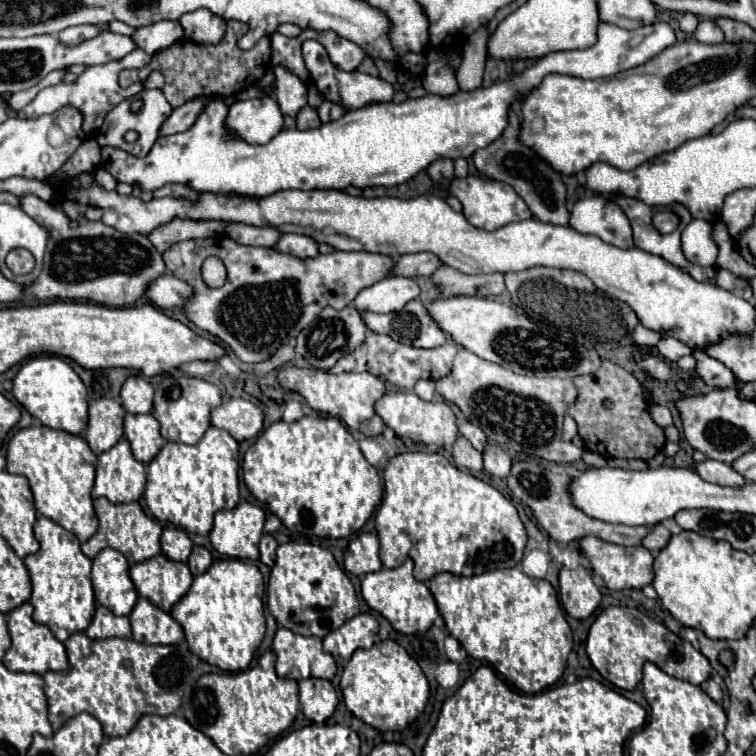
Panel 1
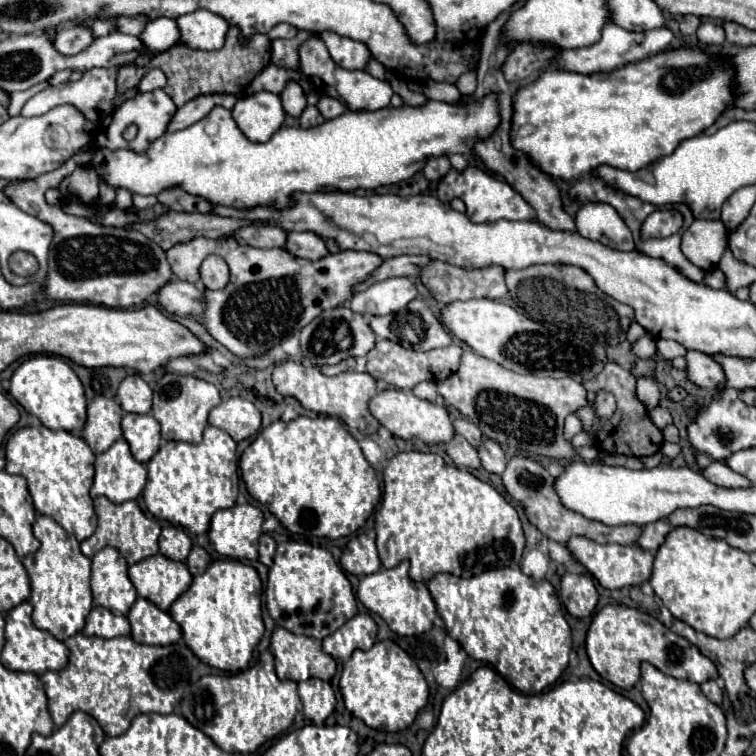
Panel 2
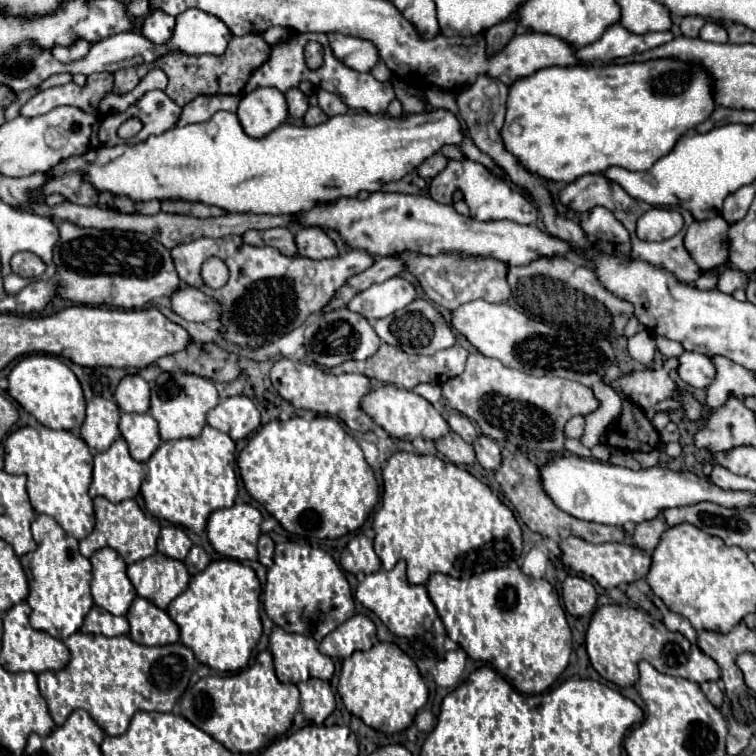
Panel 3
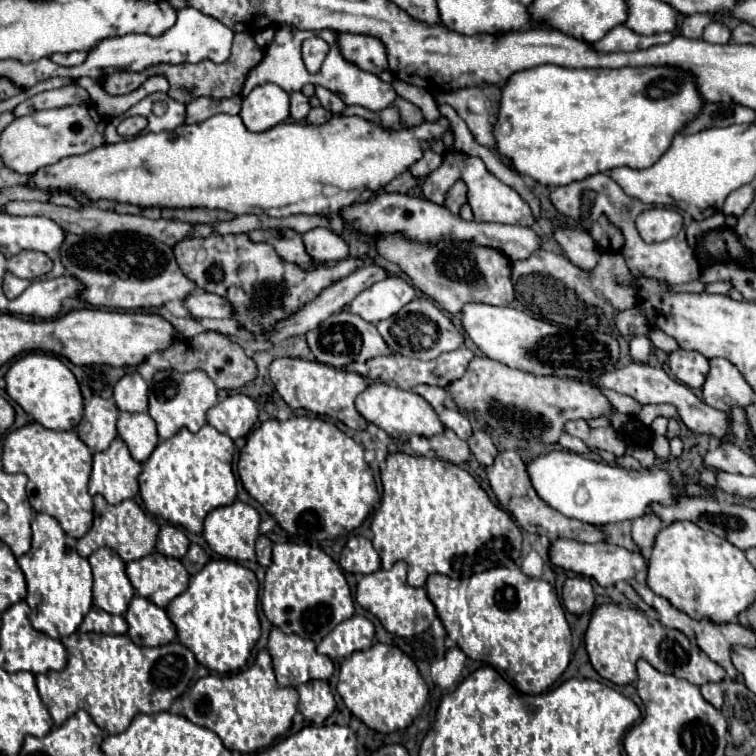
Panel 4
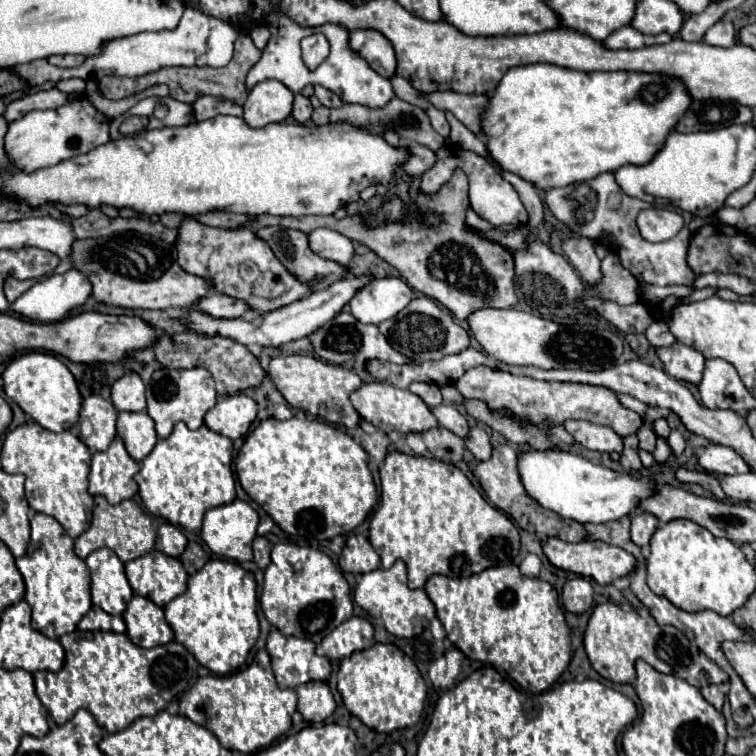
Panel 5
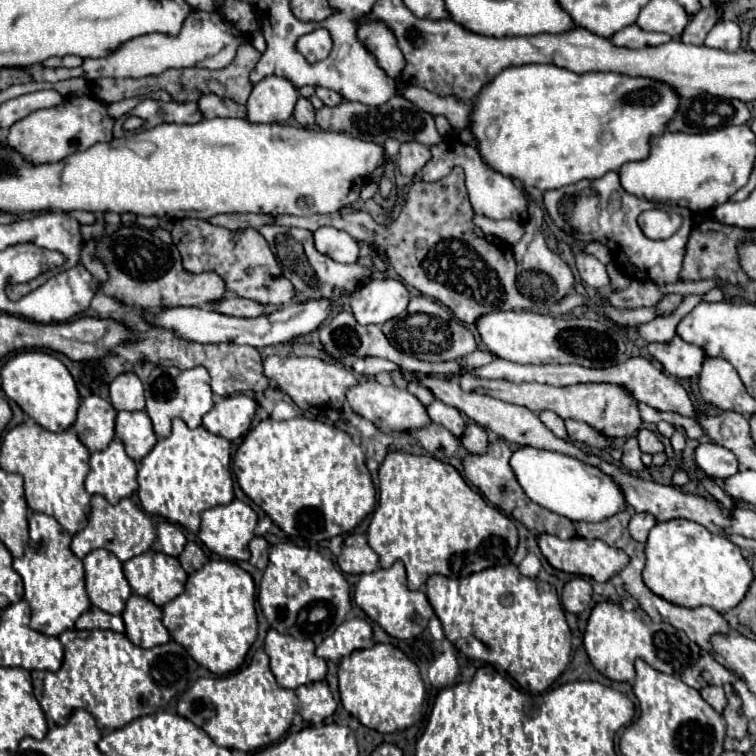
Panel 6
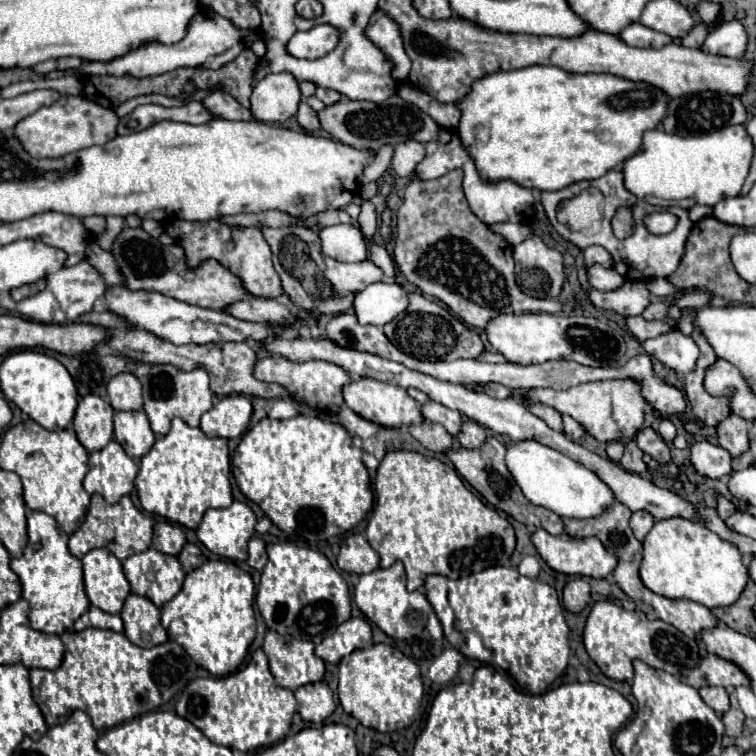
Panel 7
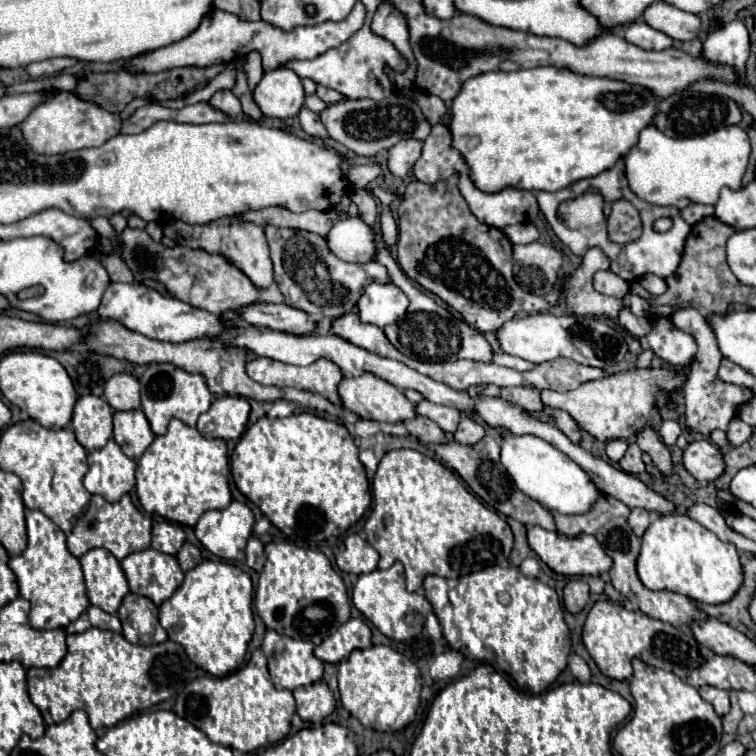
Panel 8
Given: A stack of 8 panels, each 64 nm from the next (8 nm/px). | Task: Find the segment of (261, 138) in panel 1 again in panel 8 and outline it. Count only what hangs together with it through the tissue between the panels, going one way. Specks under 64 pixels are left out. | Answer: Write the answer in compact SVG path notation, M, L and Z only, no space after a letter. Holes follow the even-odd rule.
M284 66L270 70L256 86L254 102L268 118L292 118L304 104L302 78Z

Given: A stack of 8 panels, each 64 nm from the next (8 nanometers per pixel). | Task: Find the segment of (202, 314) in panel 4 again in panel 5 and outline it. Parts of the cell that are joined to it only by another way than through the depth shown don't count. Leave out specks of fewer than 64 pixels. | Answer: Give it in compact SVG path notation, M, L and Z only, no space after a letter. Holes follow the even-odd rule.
M210 292L208 296L204 296L198 302L198 308L214 318L240 318L240 316L246 316L248 312L252 312L248 302L230 298L220 292Z

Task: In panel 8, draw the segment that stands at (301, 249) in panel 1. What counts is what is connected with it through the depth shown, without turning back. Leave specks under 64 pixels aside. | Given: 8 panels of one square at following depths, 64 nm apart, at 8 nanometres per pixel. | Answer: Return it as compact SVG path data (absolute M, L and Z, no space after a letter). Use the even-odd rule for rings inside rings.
M360 218L338 220L326 236L328 248L342 260L364 264L376 256L376 232Z

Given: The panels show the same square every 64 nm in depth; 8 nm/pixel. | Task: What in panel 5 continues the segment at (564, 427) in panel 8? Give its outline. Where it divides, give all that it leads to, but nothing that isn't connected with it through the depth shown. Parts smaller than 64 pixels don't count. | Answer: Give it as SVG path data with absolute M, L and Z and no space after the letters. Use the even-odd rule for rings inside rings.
M568 420L564 426L568 434L584 448L600 452L622 452L622 438L612 428L596 426L586 420Z

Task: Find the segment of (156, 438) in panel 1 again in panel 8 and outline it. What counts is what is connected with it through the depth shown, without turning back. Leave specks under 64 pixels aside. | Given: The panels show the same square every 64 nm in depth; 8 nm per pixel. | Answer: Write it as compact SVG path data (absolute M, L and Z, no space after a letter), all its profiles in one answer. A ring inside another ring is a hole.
M114 412L114 440L128 458L138 460L154 440L154 432L150 430L144 412Z

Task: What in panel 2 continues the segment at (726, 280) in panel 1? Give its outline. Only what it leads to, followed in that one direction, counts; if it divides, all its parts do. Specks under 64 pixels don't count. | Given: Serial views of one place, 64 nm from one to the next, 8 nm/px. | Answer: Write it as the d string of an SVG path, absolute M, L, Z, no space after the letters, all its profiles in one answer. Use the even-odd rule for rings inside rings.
M712 268L712 270L704 276L704 282L702 282L702 284L710 286L710 288L724 288L724 274L722 274L722 270L720 270L720 268Z

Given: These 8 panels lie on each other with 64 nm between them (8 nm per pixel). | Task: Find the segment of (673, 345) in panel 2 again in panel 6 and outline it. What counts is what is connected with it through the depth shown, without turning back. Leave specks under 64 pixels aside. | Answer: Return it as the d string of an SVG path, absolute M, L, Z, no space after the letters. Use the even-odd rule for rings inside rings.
M686 296L684 302L680 304L680 308L670 314L670 316L658 316L652 322L640 324L636 330L638 334L646 340L646 342L670 342L672 336L676 334L676 326L678 322L690 314L694 310L694 306L702 300L702 296Z

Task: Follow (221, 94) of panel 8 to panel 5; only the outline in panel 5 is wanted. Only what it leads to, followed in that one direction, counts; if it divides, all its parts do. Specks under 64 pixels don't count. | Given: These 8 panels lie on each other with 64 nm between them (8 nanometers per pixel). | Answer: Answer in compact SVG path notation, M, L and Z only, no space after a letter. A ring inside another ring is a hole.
M200 96L192 106L194 106L196 120L208 120L208 118L214 118L220 114L230 114L230 116L242 116L244 114L242 106L238 106L230 100L212 98L212 96Z

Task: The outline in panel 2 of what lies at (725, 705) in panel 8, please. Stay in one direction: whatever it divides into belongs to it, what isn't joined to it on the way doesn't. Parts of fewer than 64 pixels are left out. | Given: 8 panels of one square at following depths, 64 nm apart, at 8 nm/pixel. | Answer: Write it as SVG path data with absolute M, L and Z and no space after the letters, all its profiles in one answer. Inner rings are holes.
M708 680L708 682L700 684L700 688L702 688L702 692L706 694L708 700L712 700L714 704L722 704L722 690L716 684L716 680Z

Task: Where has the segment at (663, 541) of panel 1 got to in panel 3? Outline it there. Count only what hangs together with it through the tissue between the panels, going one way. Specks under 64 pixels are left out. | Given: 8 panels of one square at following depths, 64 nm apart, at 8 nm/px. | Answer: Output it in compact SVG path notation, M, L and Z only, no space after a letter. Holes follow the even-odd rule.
M652 518L648 522L640 522L634 526L632 538L636 542L638 548L642 548L644 552L652 552L656 548L656 544L660 542L662 532L668 528L668 524L662 518Z

